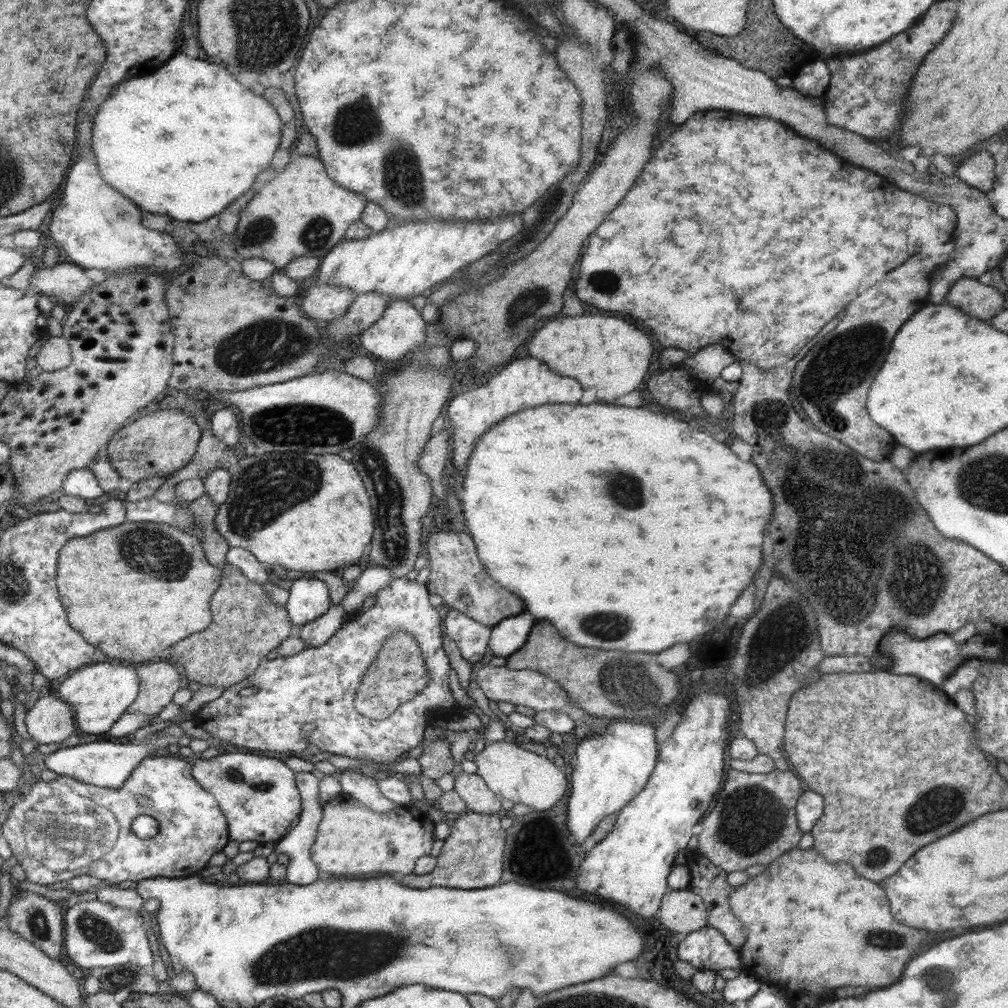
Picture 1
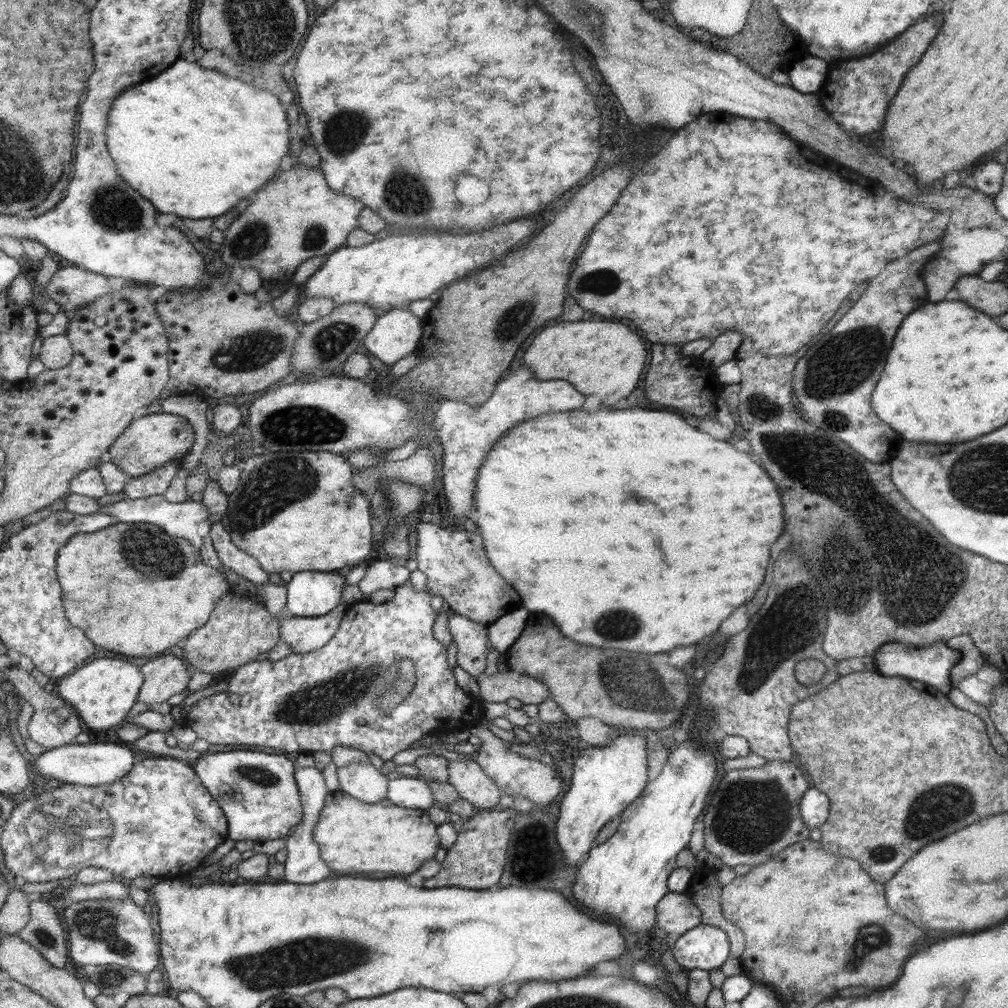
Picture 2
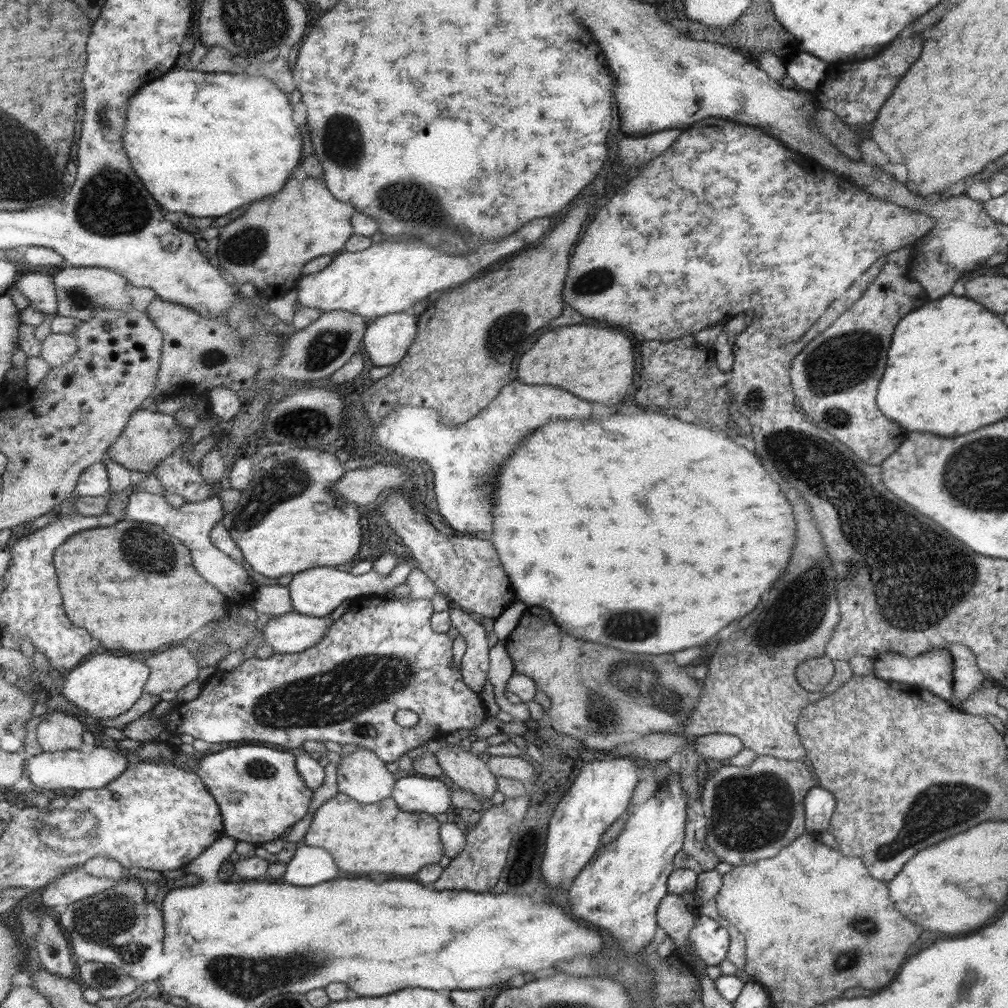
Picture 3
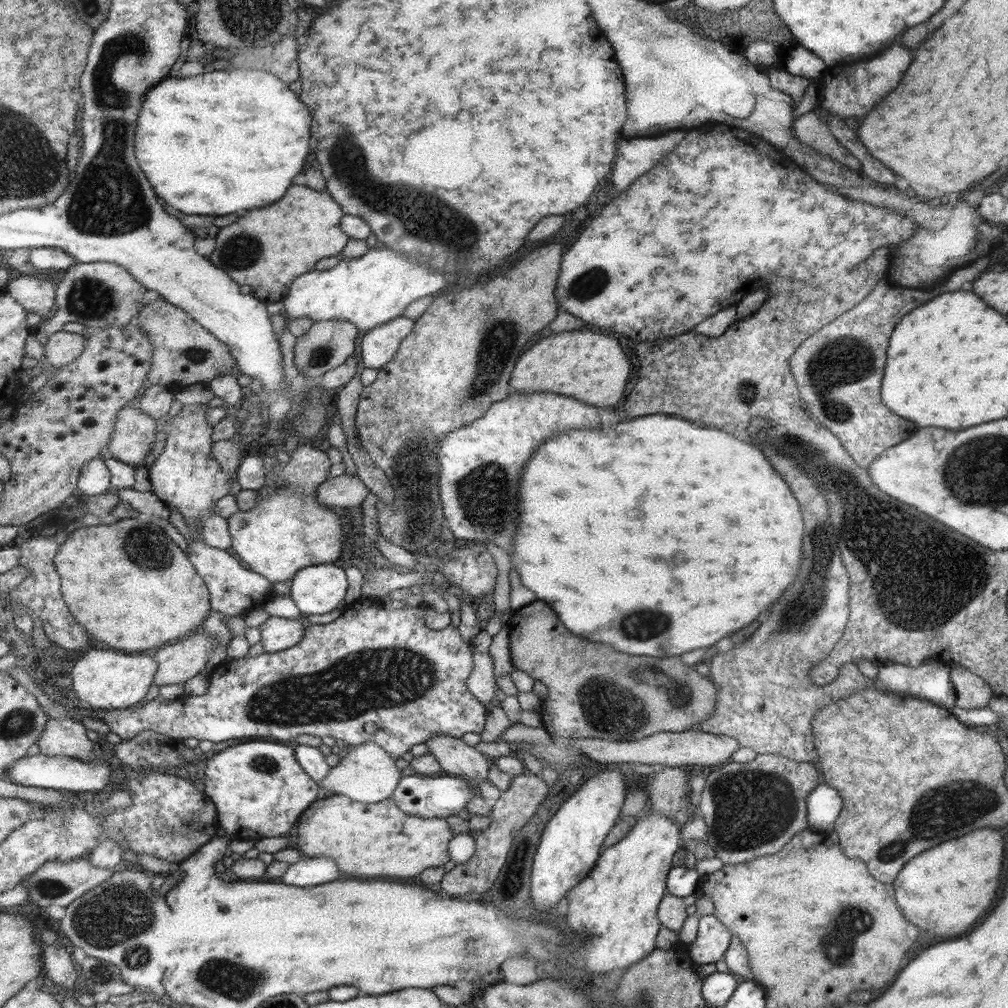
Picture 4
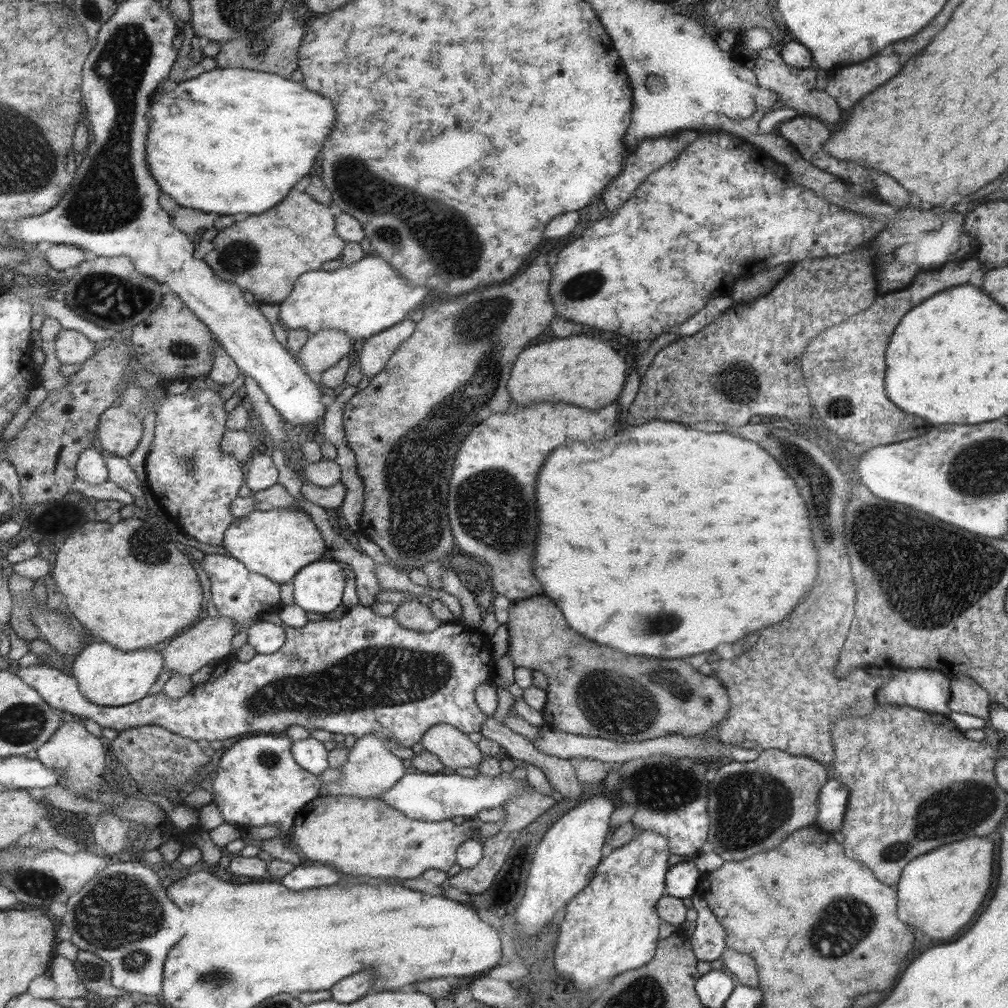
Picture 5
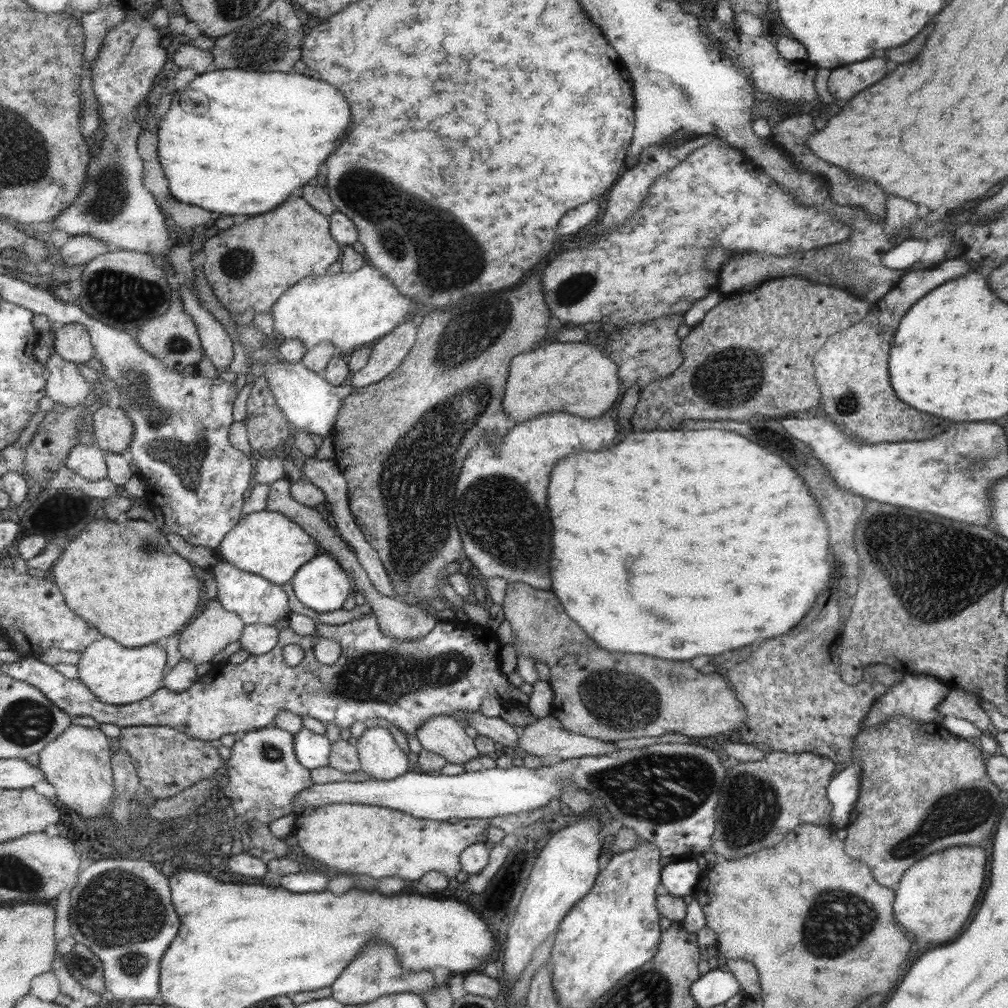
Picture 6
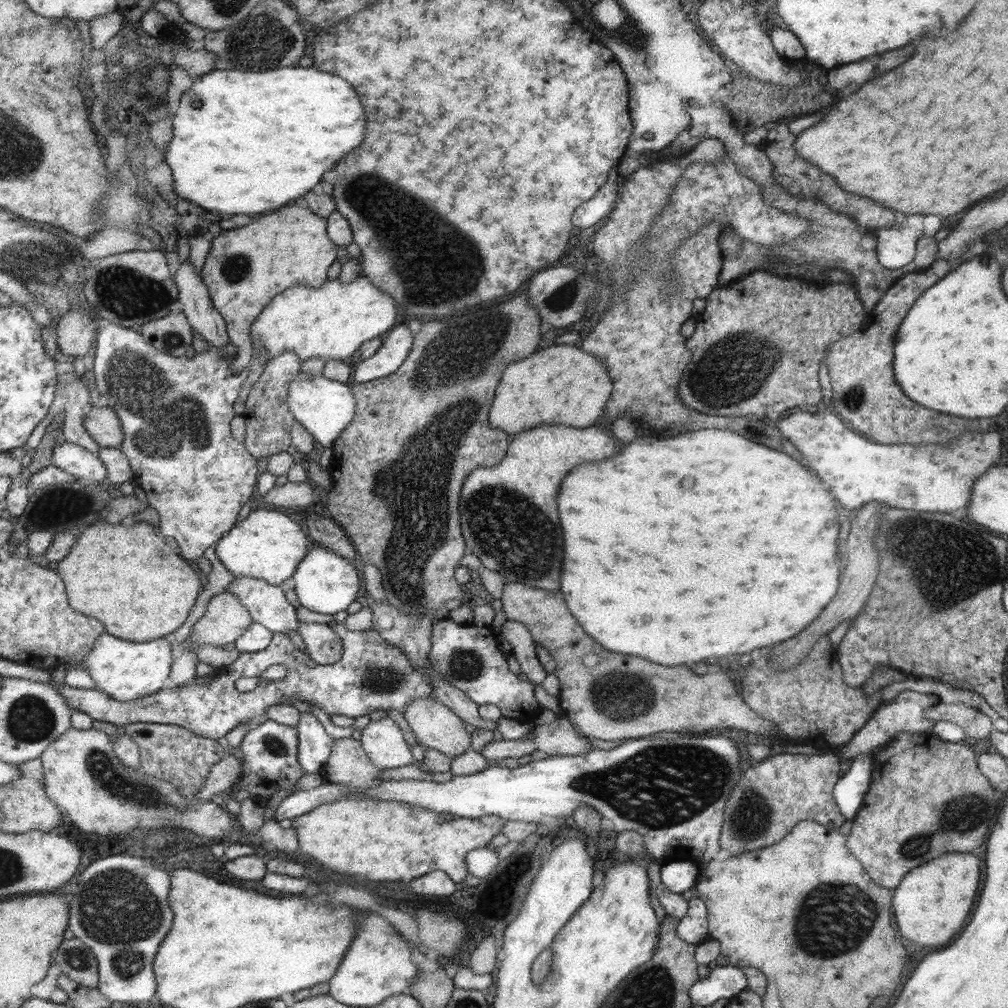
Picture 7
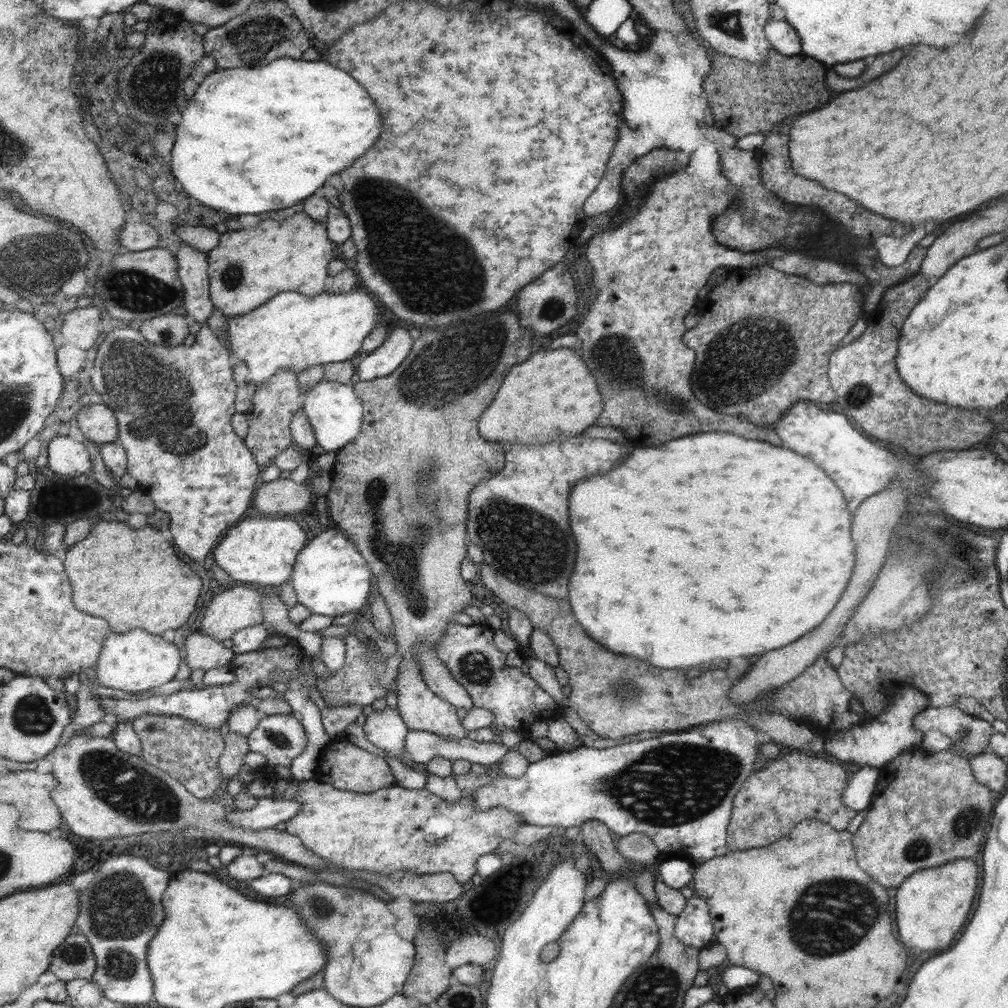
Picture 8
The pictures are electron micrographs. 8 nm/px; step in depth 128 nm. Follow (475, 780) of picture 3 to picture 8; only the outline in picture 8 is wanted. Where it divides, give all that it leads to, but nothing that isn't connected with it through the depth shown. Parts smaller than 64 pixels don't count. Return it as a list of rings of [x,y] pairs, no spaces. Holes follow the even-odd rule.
[[[512,307],[507,308],[505,314],[497,314],[497,316],[495,314],[485,314],[485,316],[479,314],[475,318],[469,318],[467,324],[457,324],[457,326],[445,328],[443,332],[435,332],[435,330],[423,332],[419,338],[414,339],[412,352],[408,353],[408,357],[404,358],[391,374],[370,381],[358,381],[353,385],[355,393],[360,396],[363,402],[364,417],[358,436],[343,449],[335,452],[336,459],[331,467],[332,469],[329,471],[332,482],[329,490],[324,494],[327,508],[330,511],[328,520],[331,525],[343,532],[351,542],[355,542],[357,550],[364,557],[365,562],[372,567],[373,576],[377,578],[378,594],[383,597],[392,620],[393,642],[397,649],[394,655],[401,656],[395,685],[396,709],[405,726],[414,731],[430,732],[448,739],[458,739],[467,736],[466,729],[460,726],[460,721],[457,719],[456,707],[445,699],[433,694],[420,677],[420,664],[418,663],[417,656],[415,656],[415,648],[413,647],[423,645],[423,647],[435,648],[435,645],[439,643],[439,639],[445,635],[445,629],[447,629],[452,618],[461,613],[464,606],[470,604],[469,600],[473,596],[473,589],[460,574],[461,561],[466,557],[465,546],[467,546],[468,534],[465,534],[465,522],[468,522],[469,493],[481,481],[491,478],[503,469],[505,461],[504,453],[501,449],[503,444],[500,444],[500,442],[489,442],[484,437],[481,437],[477,424],[485,409],[490,406],[497,388],[501,386],[499,384],[501,378],[509,372],[509,368],[513,364],[521,364],[521,362],[527,360],[529,346],[531,346],[531,338],[529,338],[531,333],[531,329],[525,330],[523,325],[519,323],[519,317]]]

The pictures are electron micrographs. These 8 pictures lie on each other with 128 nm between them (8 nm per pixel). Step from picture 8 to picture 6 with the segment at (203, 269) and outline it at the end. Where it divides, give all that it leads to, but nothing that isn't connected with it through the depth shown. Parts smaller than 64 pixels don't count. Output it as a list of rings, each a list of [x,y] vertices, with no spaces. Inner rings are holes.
[[[180,281],[178,292],[183,301],[184,310],[192,317],[197,326],[200,346],[204,355],[211,360],[216,371],[224,371],[231,362],[233,342],[221,325],[201,304],[193,292],[191,284]]]

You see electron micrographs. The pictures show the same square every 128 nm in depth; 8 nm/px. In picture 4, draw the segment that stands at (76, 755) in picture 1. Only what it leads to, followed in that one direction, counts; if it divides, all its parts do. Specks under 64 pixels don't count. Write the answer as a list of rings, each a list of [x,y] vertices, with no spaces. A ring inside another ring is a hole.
[[[42,753],[36,756],[21,758],[7,774],[15,784],[53,790],[69,790],[69,792],[77,792],[77,794],[89,791],[95,792],[96,790],[105,788],[109,784],[112,775],[113,771],[109,768],[109,764],[101,760],[85,763],[81,759],[63,756],[49,757]]]

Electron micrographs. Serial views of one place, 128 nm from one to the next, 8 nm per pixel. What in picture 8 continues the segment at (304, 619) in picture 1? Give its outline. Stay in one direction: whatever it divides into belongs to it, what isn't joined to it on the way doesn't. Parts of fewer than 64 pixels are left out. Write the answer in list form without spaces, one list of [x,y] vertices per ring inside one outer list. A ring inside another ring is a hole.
[[[330,525],[327,530],[313,535],[309,544],[296,554],[291,572],[291,586],[294,588],[296,600],[309,613],[339,617],[355,612],[365,604],[371,592],[370,566],[355,547],[343,532]]]

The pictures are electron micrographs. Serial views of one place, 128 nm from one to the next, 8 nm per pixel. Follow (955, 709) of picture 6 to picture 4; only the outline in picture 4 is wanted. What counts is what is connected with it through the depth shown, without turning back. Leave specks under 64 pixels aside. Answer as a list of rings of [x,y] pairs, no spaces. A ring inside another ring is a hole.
[[[951,666],[951,682],[956,691],[955,706],[963,710],[985,708],[993,697],[992,688],[965,666]]]

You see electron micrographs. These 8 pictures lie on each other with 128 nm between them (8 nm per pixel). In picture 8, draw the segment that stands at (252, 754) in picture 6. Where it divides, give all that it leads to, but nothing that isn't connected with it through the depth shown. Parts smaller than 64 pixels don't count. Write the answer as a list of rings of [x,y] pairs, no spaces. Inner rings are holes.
[[[292,713],[272,714],[262,718],[246,736],[249,752],[266,759],[263,770],[274,775],[275,766],[289,766],[308,745],[304,726]]]

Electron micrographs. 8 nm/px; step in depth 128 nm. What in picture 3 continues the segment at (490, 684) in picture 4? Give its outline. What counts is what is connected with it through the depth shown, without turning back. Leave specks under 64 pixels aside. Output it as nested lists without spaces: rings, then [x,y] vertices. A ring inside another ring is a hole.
[[[450,608],[447,611],[451,626],[465,640],[465,653],[459,664],[463,682],[469,690],[481,693],[485,681],[488,680],[488,626],[460,608]]]

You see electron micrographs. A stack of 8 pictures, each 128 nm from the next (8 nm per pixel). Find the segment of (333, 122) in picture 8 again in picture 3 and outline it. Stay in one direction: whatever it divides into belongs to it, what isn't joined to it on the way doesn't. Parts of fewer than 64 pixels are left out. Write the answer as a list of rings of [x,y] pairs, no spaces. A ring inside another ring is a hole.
[[[171,70],[136,92],[129,102],[125,152],[145,182],[145,190],[169,212],[219,218],[247,202],[273,196],[284,188],[289,172],[301,158],[301,134],[291,120],[287,96],[263,76]]]

